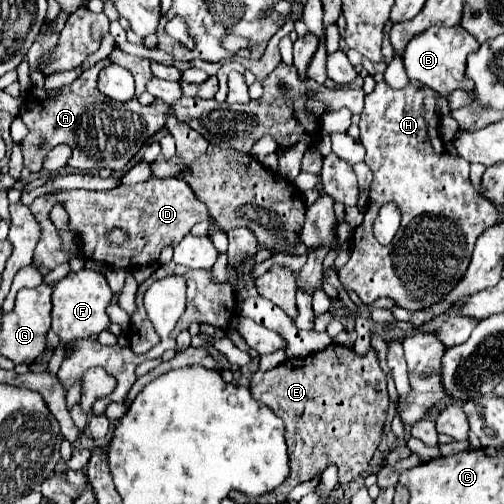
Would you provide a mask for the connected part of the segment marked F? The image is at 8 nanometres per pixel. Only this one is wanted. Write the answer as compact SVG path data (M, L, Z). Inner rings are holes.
M81 269L77 273L67 273L61 281L53 285L53 331L61 337L61 341L71 339L89 339L97 337L101 331L111 327L111 319L107 315L107 307L111 305L113 291L103 273Z

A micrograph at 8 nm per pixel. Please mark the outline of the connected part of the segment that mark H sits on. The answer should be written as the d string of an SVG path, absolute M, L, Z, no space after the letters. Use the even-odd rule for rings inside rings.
M385 81L377 83L373 93L365 95L365 109L361 113L361 121L359 121L359 129L361 129L361 137L359 141L363 143L367 155L365 155L365 163L369 165L369 169L373 171L373 185L371 185L371 193L369 193L369 205L367 205L367 211L365 211L365 217L363 217L363 223L353 229L353 253L351 253L351 259L347 261L345 267L341 267L339 271L339 279L341 283L347 287L347 289L353 289L359 299L363 303L373 303L375 299L379 297L391 297L395 299L397 307L403 307L403 309L409 309L409 311L421 311L421 309L427 309L429 305L435 305L437 301L441 301L441 297L445 297L445 293L449 293L449 289L453 289L453 285L457 285L457 281L461 281L461 275L465 273L465 269L469 267L469 257L473 255L473 245L477 241L477 237L491 225L497 223L497 209L491 201L483 199L475 189L473 189L473 183L469 179L469 163L461 157L451 157L445 147L443 147L443 141L439 139L439 113L435 109L435 91L423 91L425 87L421 83L411 83L407 85L405 89L401 91L395 91L391 89ZM385 203L397 203L399 211L401 211L401 227L395 235L395 239L389 243L389 245L381 245L375 237L373 237L373 223L379 215L379 209L385 205Z

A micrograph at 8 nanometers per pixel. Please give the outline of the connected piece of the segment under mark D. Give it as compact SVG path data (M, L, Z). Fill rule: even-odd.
M149 177L137 185L119 185L111 191L87 191L87 189L73 189L73 191L57 191L49 195L41 195L31 203L31 211L41 223L41 239L35 247L33 261L45 269L55 269L63 263L69 263L69 255L61 249L61 237L55 225L49 219L49 209L55 203L63 203L69 213L69 227L79 237L79 253L93 261L101 261L113 267L135 269L147 263L155 263L165 247L175 247L179 241L189 235L191 227L199 221L209 217L207 205L193 197L193 191L185 181L177 177ZM111 227L123 227L129 233L127 243L121 247L113 247L105 243L105 233Z

